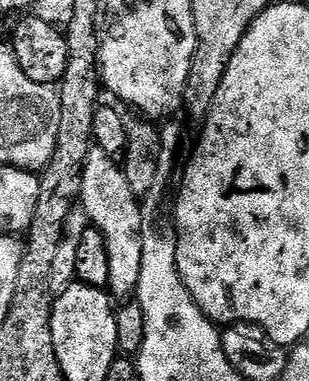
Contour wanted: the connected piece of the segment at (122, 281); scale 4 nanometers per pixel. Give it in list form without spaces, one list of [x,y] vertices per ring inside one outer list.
[[[97,146],[90,152],[84,166],[80,208],[87,221],[104,234],[108,242],[108,282],[106,288],[111,297],[133,297],[138,291],[140,270],[144,262],[144,223],[140,200],[134,196],[123,172],[123,165],[115,157],[106,156]]]

